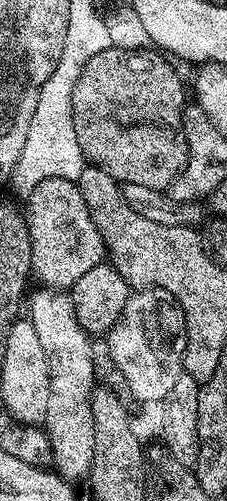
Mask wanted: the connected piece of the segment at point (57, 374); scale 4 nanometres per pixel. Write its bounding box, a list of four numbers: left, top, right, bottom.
[27,288,95,483]

